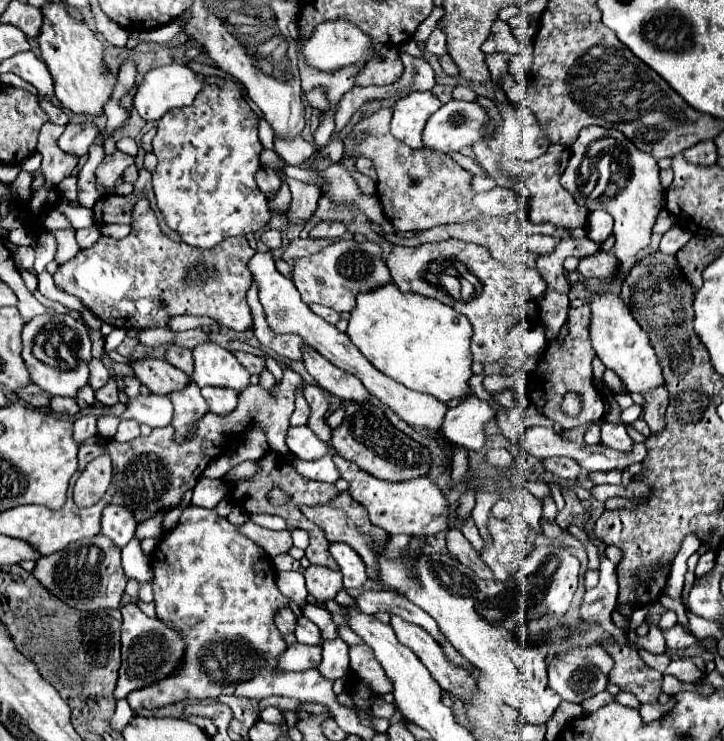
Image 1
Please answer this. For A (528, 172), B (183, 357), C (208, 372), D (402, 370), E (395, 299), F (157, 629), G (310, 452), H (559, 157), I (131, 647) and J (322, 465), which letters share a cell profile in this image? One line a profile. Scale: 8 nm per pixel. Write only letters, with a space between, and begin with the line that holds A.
A H
B
C
D E
F I
G
J

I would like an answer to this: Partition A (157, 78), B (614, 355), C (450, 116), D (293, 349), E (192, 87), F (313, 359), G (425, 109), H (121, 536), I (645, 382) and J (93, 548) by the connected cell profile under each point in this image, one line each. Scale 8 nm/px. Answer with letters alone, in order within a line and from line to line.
A E
B I
C
D
F
G
H
J

